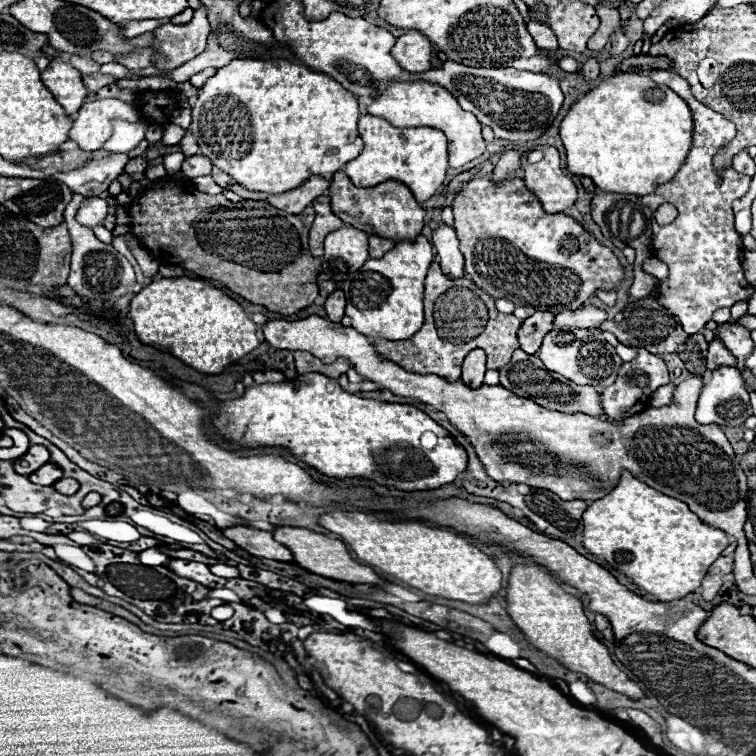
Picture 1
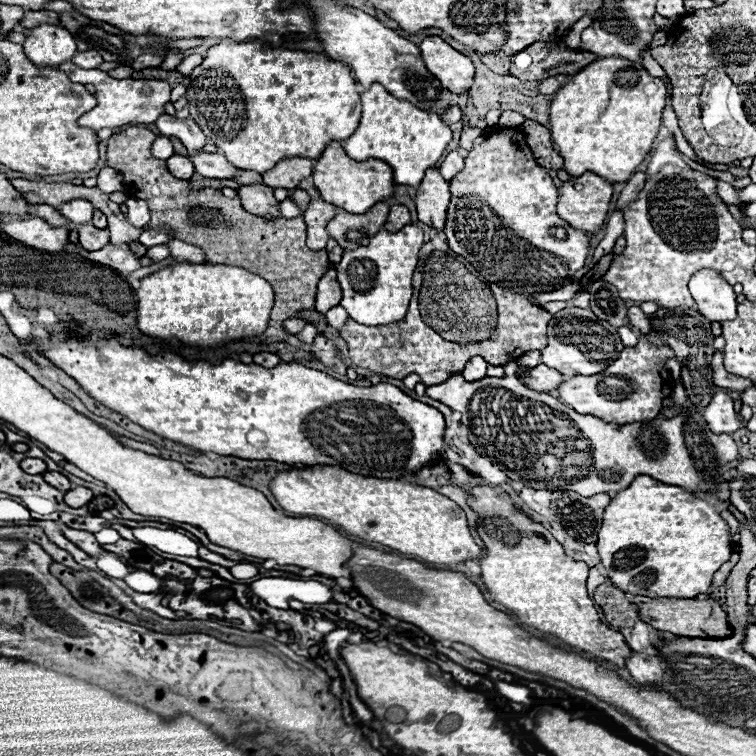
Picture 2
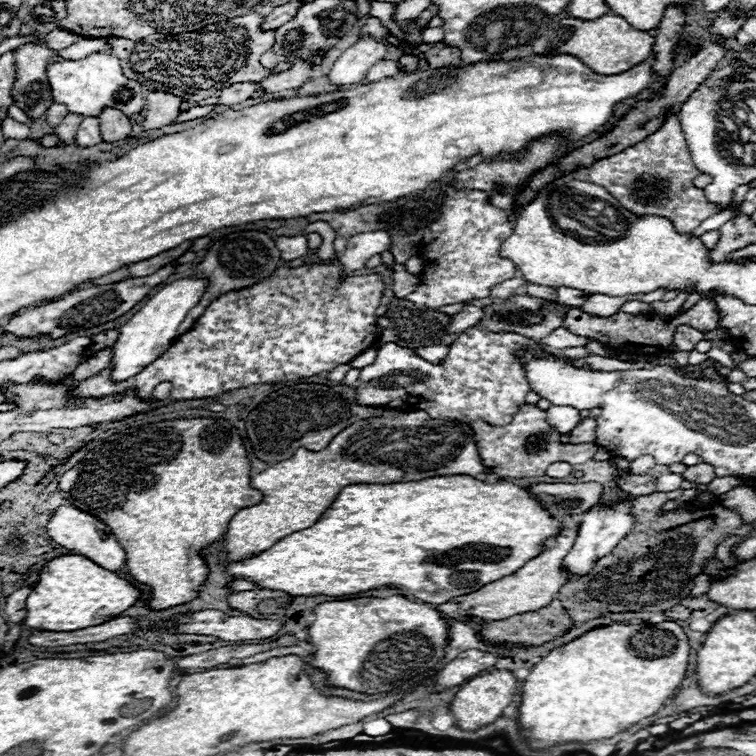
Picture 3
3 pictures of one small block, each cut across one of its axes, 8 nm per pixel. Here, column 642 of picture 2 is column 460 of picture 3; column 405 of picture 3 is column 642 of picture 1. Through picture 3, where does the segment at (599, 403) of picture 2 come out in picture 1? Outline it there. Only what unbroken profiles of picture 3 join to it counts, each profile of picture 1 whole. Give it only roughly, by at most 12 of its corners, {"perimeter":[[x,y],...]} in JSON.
{"perimeter":[[644,348],[602,390],[610,420],[642,412],[670,382],[666,362]]}

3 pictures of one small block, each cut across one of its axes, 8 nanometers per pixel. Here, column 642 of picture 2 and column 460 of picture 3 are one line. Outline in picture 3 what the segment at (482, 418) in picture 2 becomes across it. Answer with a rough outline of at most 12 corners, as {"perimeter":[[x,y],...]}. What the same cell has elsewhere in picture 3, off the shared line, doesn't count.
{"perimeter":[[424,410],[358,420],[252,476],[226,562],[312,526],[344,486],[468,474],[468,424]]}

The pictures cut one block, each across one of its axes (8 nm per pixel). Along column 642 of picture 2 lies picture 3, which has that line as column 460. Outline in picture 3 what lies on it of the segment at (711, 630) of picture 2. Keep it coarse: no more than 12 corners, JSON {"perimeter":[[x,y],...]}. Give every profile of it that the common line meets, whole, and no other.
{"perimeter":[[572,516],[520,570],[436,610],[454,620],[504,620],[556,598]]}

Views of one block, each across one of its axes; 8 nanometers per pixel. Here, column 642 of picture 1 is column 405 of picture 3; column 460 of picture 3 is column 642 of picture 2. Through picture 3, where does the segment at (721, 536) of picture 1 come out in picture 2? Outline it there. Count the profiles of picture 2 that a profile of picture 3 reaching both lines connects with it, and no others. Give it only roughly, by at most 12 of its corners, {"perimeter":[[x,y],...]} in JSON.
{"perimeter":[[636,476],[596,546],[614,586],[696,598],[732,554],[714,506]]}

